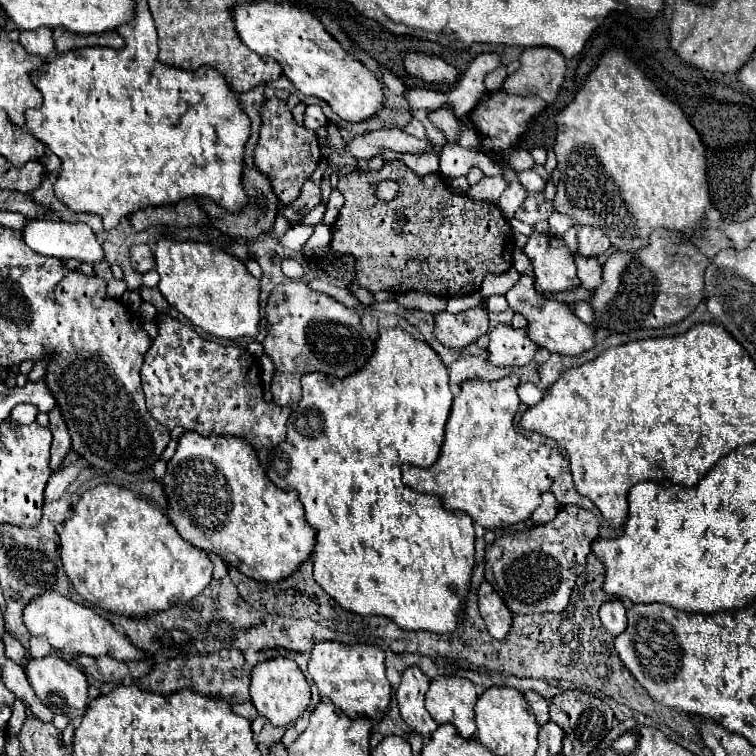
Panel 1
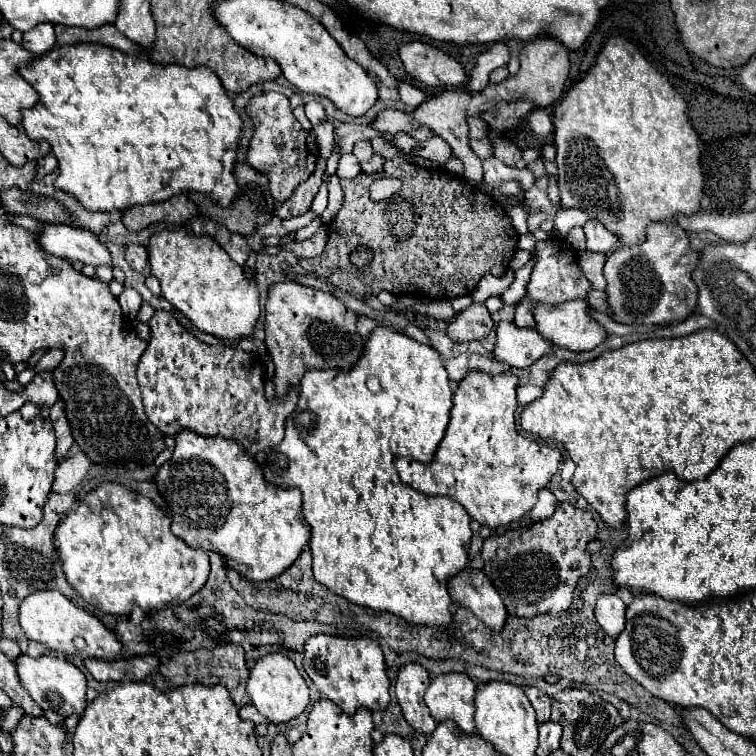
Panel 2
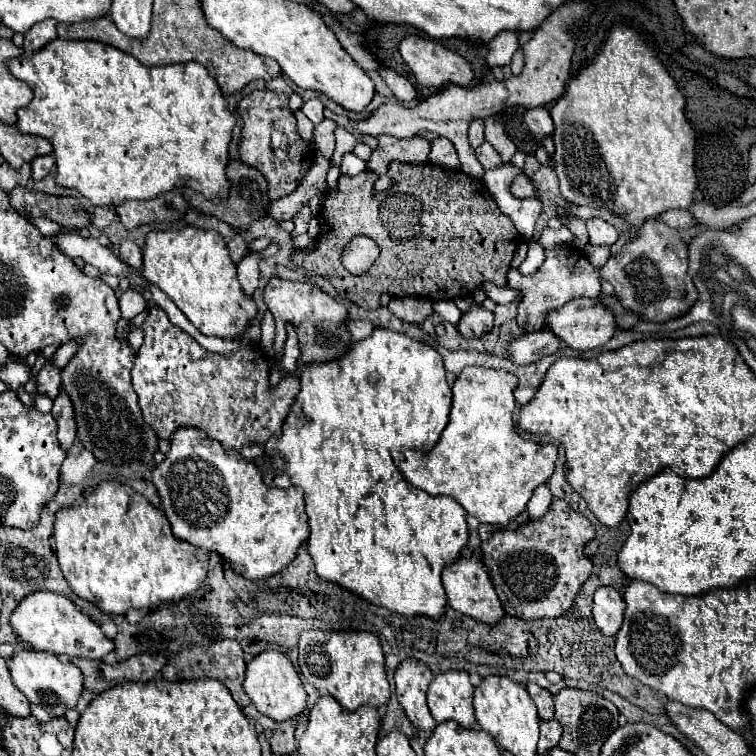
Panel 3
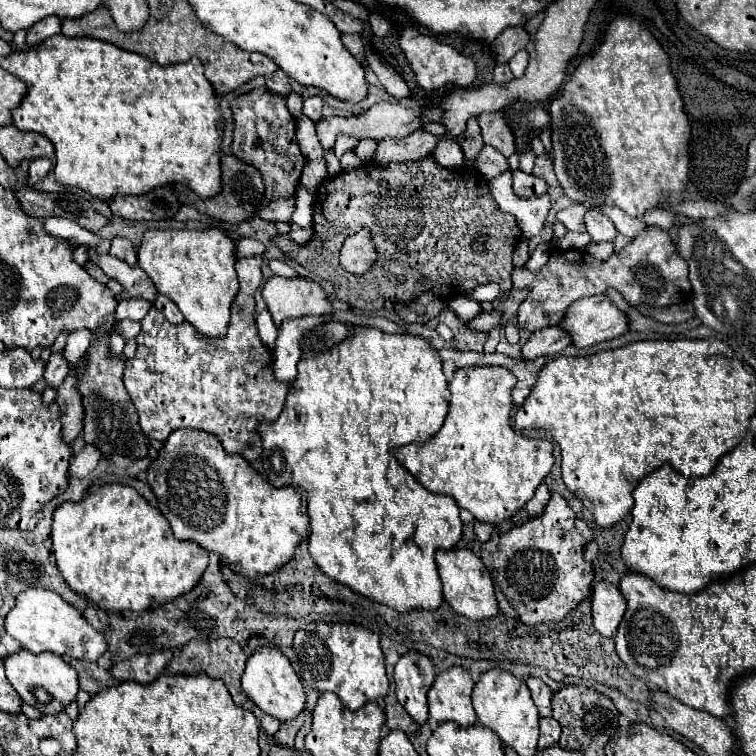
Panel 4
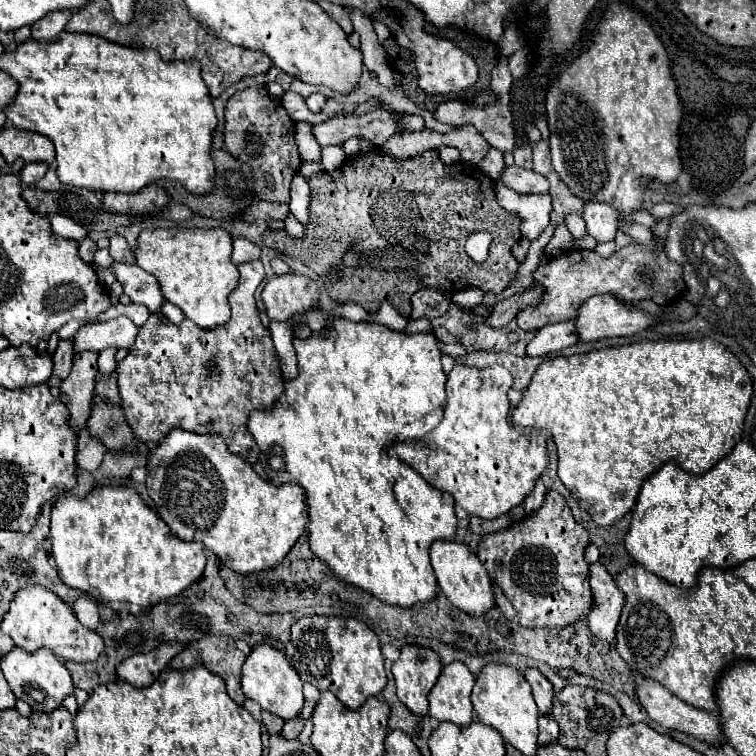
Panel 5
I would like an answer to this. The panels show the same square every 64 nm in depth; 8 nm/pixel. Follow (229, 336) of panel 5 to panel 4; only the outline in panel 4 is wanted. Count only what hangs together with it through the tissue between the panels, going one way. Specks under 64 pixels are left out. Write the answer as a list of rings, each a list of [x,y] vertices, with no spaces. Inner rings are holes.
[[[262,256],[240,258],[236,262],[240,290],[232,302],[232,320],[228,324],[228,334],[222,338],[208,340],[208,336],[200,336],[188,322],[174,326],[156,308],[152,308],[144,316],[142,330],[136,336],[136,342],[138,342],[136,354],[134,358],[126,360],[126,366],[124,366],[124,386],[138,412],[138,424],[144,436],[164,442],[170,436],[170,432],[178,428],[194,428],[194,430],[216,434],[222,446],[226,448],[226,452],[240,454],[248,462],[254,462],[260,456],[262,444],[256,434],[256,424],[262,421],[272,422],[278,418],[290,386],[274,378],[272,354],[268,346],[262,342],[254,320],[254,292],[262,284],[260,262],[262,262]]]

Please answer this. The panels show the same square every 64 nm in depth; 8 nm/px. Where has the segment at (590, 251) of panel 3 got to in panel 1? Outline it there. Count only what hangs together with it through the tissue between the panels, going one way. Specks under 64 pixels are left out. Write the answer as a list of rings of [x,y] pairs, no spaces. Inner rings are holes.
[[[578,256],[576,266],[578,266],[578,278],[582,280],[584,288],[596,290],[602,284],[602,264],[598,262],[598,258]]]

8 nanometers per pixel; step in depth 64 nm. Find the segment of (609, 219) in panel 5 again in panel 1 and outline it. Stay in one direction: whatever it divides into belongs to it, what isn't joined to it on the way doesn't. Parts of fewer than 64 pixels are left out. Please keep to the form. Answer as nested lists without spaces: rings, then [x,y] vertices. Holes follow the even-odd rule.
[[[578,228],[578,254],[582,256],[600,256],[604,254],[612,242],[600,228]]]

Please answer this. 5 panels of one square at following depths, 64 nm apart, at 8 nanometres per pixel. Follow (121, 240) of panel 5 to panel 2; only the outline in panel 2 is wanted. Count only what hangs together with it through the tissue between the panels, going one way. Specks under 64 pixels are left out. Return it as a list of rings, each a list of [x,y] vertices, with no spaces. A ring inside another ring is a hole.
[[[128,244],[126,246],[126,262],[136,272],[144,272],[148,268],[148,252],[146,252],[146,248],[138,246],[138,244]]]

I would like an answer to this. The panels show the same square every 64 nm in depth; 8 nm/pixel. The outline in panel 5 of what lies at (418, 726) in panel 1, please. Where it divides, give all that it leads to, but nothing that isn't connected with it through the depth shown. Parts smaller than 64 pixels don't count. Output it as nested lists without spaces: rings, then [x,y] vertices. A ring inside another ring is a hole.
[[[402,646],[400,658],[392,666],[398,698],[414,712],[428,712],[428,692],[442,672],[440,654],[426,646]]]

